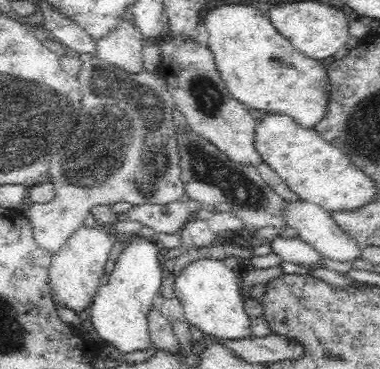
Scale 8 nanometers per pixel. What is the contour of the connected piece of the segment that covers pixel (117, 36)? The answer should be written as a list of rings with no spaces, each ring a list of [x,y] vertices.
[[[123,17],[107,35],[97,39],[95,56],[126,71],[143,71],[143,38],[143,33]]]

